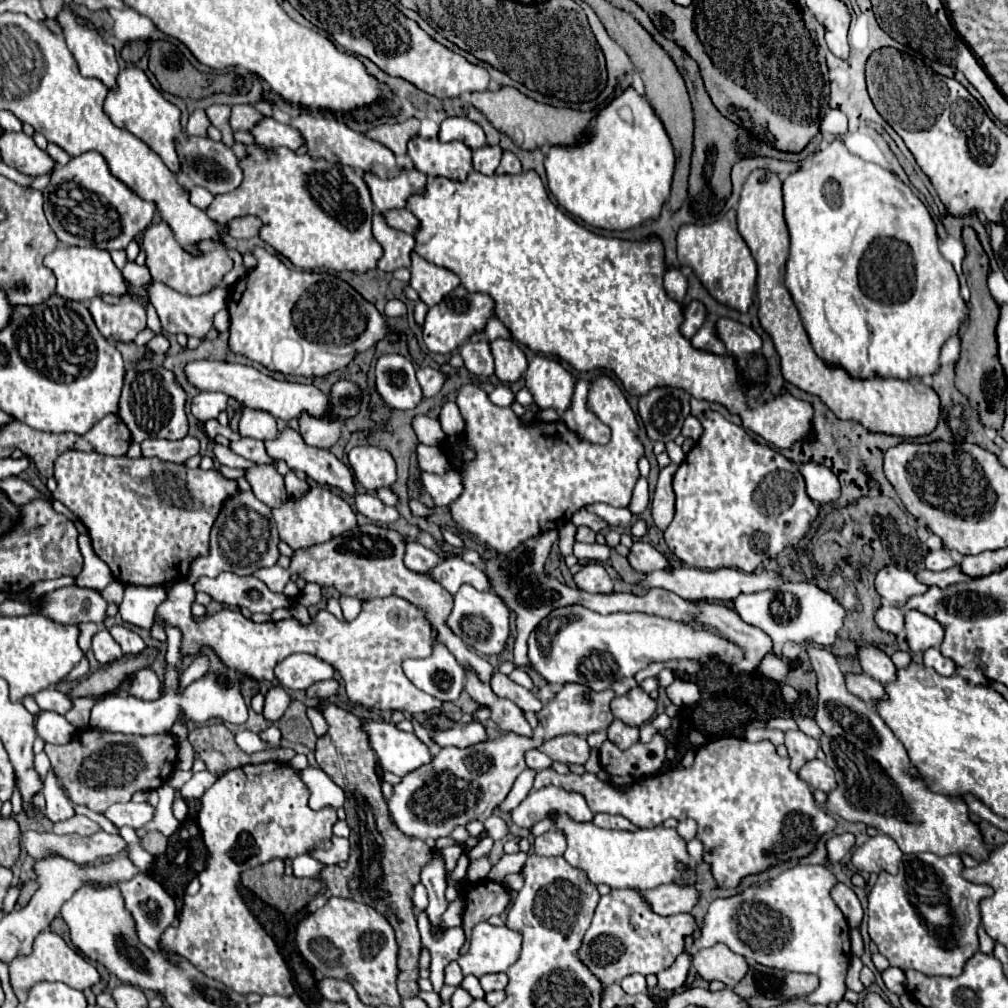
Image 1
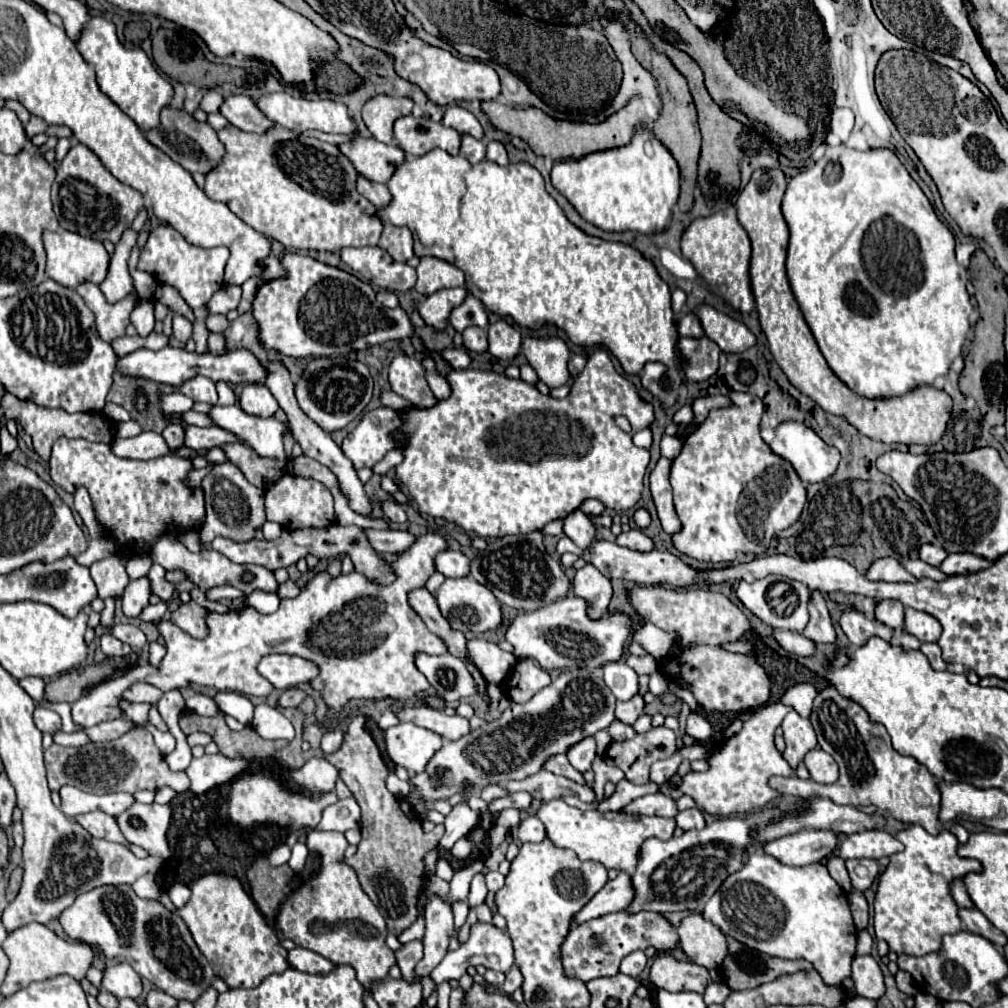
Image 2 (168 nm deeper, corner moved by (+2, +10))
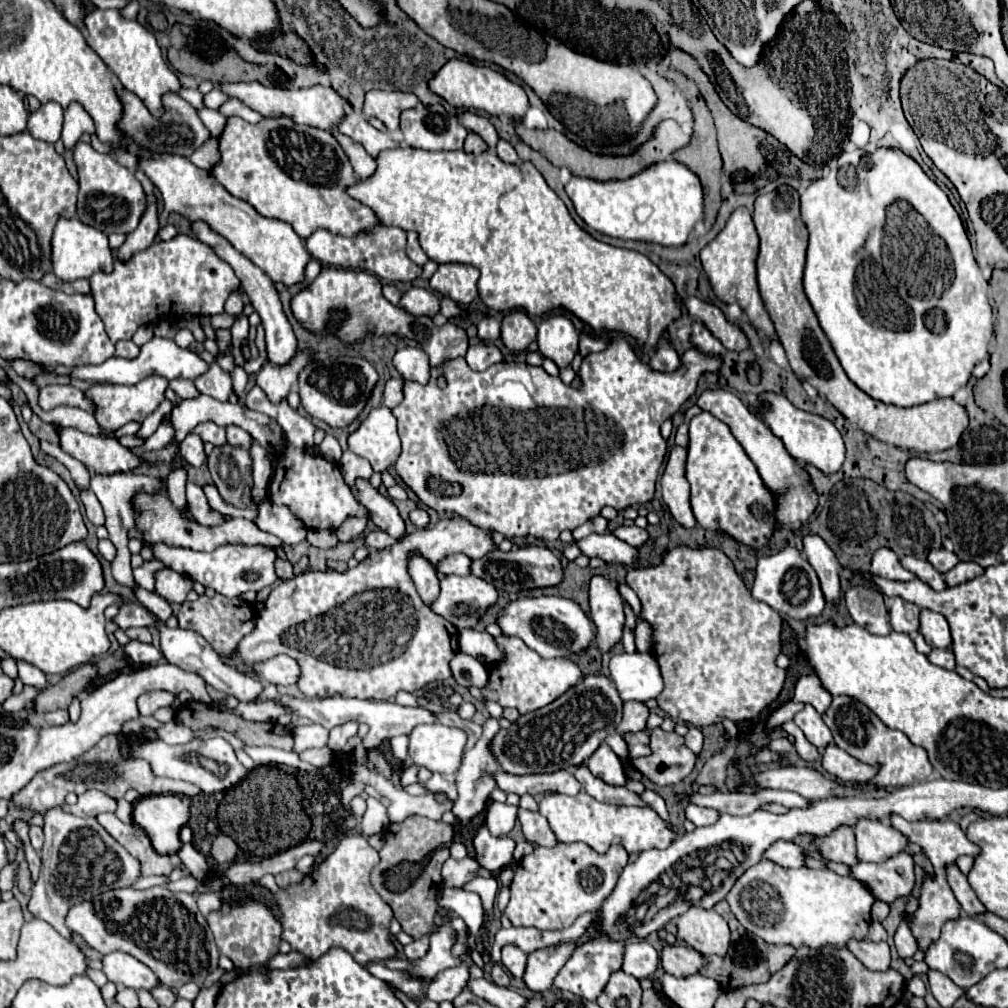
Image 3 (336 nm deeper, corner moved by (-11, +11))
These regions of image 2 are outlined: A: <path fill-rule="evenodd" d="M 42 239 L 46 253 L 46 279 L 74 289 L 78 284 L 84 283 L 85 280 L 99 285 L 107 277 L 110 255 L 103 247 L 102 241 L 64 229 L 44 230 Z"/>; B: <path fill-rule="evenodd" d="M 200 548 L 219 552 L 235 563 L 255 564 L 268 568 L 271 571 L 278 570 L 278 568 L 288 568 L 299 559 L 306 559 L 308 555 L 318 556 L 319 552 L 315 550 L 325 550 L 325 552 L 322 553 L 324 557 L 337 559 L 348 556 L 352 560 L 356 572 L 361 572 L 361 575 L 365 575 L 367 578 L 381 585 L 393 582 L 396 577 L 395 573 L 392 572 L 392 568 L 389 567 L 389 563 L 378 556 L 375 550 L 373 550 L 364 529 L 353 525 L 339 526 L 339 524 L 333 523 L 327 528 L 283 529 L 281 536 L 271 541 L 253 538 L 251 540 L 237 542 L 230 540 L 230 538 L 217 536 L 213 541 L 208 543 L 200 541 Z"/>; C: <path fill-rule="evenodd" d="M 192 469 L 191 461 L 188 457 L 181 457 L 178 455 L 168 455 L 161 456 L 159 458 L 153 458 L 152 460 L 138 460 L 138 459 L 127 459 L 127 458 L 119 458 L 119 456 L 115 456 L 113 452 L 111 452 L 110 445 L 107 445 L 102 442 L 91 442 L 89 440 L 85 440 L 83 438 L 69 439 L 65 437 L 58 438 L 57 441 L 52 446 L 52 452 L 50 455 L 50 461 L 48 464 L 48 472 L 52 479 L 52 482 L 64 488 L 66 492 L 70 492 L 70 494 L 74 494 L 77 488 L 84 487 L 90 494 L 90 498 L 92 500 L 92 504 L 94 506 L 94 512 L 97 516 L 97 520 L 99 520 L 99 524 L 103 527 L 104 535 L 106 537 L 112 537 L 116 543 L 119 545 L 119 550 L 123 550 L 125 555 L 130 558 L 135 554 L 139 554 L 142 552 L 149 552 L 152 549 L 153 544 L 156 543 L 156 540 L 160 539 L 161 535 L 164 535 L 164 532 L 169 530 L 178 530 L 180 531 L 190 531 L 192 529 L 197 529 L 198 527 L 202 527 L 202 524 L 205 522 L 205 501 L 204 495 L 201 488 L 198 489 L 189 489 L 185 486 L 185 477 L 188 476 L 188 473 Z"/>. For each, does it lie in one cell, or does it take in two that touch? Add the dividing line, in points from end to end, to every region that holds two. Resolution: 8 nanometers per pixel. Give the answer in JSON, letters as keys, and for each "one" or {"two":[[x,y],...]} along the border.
{"A":"one","B":"one","C":"one"}

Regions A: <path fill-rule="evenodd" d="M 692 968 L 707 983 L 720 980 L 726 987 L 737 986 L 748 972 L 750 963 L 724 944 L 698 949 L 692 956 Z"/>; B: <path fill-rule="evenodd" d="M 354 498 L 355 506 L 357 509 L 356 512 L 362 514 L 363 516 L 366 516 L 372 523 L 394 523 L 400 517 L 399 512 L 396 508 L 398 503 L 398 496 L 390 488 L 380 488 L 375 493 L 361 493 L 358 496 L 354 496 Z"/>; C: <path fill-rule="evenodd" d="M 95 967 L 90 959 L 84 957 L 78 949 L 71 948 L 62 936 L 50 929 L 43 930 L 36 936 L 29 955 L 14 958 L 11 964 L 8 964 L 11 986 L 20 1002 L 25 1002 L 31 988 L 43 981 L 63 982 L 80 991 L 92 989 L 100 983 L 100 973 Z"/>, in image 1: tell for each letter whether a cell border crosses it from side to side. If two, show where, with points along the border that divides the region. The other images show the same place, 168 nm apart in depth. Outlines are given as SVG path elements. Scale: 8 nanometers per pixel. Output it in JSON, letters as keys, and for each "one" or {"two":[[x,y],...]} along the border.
{"A":"one","B":{"two":[[374,494],[387,505],[395,507]]},"C":"one"}

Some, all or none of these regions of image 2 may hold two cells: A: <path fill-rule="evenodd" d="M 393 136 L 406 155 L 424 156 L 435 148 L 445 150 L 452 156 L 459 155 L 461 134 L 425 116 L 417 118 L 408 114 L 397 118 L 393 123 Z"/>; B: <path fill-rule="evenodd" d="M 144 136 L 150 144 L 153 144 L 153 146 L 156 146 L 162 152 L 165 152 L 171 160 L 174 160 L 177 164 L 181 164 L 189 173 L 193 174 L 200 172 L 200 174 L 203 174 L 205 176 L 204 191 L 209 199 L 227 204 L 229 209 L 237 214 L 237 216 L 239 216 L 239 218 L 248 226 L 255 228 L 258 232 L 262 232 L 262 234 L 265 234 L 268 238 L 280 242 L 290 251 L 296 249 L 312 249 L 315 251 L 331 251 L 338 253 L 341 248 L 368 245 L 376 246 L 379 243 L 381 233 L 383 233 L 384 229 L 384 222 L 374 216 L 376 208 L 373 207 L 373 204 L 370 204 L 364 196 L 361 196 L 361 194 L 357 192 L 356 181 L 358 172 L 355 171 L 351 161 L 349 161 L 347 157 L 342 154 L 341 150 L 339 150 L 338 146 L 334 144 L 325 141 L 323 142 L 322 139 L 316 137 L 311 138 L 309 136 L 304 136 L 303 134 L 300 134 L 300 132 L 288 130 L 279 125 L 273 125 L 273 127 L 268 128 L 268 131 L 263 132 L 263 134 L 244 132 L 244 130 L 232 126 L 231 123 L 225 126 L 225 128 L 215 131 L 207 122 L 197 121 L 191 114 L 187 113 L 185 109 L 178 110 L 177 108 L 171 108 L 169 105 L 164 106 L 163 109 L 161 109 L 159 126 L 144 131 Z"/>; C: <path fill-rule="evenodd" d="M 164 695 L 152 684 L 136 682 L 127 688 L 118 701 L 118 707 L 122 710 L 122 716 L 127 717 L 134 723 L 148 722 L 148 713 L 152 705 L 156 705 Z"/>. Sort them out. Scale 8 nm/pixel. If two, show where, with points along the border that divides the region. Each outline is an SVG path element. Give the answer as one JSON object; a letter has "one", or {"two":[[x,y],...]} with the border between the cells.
{"A":"one","B":{"two":[[217,131],[216,135],[224,147],[224,153],[220,160],[203,174]]},"C":{"two":[[122,699],[124,698],[132,702],[145,702],[151,705]]}}

